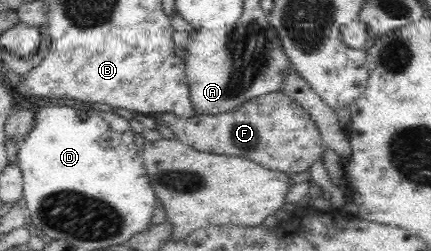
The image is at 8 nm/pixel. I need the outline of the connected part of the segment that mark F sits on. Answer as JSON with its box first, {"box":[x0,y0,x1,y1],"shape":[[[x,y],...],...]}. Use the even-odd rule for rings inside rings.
{"box":[158,92,326,173],"shape":[[[280,92],[265,93],[242,103],[234,111],[176,117],[165,113],[158,121],[174,132],[175,139],[201,152],[245,157],[268,169],[300,173],[323,155],[326,145],[312,116],[295,100]]]}

